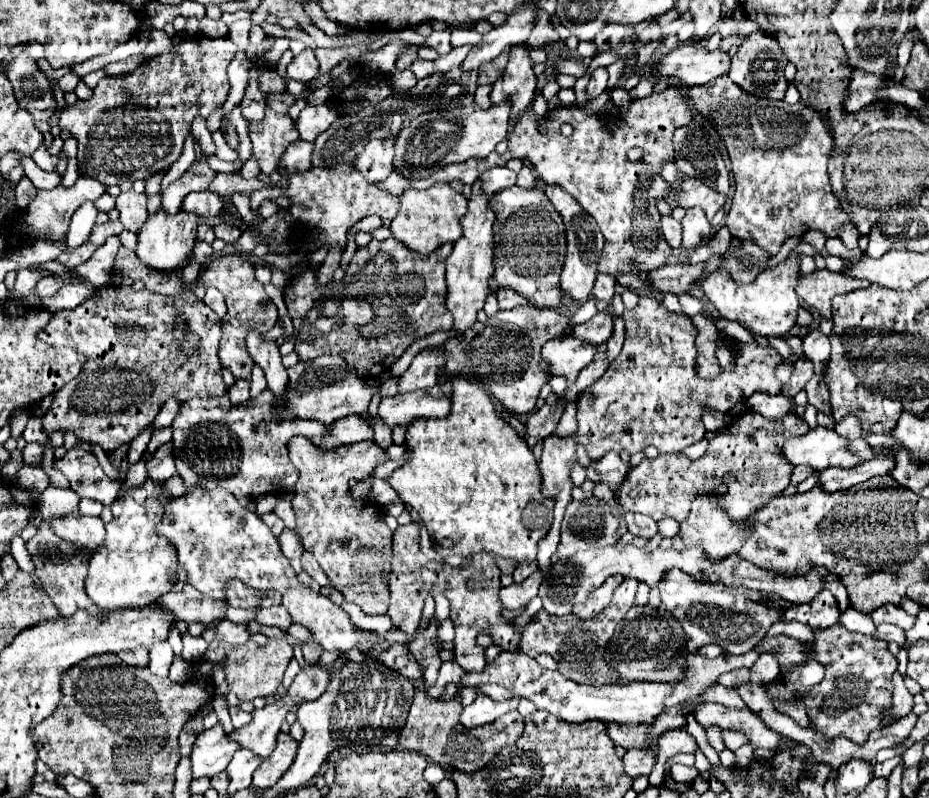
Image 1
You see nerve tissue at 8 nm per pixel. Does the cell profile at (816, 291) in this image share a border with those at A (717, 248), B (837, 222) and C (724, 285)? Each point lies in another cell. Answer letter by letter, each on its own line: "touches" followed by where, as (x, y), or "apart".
A: apart
B: apart
C: touches (795, 289)

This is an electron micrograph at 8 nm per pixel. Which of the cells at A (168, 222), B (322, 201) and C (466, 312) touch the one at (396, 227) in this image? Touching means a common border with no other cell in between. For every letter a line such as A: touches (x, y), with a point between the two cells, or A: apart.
A: apart
B: touches (397, 209)
C: touches (460, 223)

